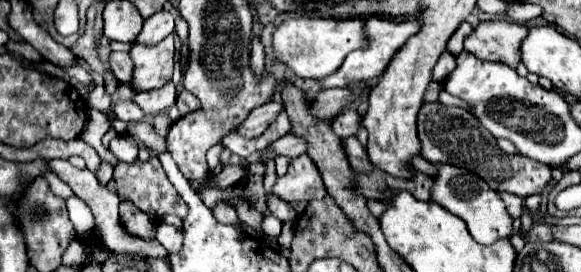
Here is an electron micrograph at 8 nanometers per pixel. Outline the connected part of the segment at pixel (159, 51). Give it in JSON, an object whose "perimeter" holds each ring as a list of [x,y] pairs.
{"perimeter":[[[168,36],[156,46],[138,46],[132,44],[130,56],[136,64],[134,68],[134,80],[132,86],[142,90],[152,90],[164,86],[168,80],[172,80],[174,72],[174,38]]]}

